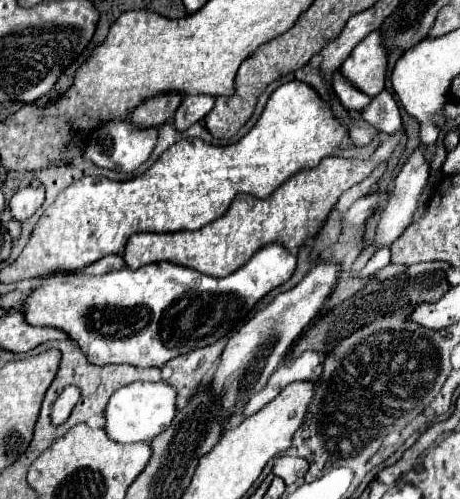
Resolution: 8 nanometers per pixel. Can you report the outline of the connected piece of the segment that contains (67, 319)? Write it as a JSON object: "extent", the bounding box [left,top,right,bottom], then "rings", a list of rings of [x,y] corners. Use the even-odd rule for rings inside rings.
{"extent":[21,243,295,367],"rings":[[[279,243],[265,245],[255,251],[239,271],[227,277],[209,277],[195,269],[185,269],[173,263],[149,263],[139,269],[123,267],[103,275],[85,275],[69,271],[53,271],[51,275],[39,277],[43,285],[29,289],[27,299],[21,305],[25,321],[31,325],[49,325],[65,331],[85,353],[89,363],[111,365],[127,363],[133,367],[163,367],[169,359],[189,353],[193,349],[207,347],[217,339],[229,335],[239,327],[255,303],[265,297],[271,289],[283,285],[295,271],[295,255],[289,255]]]}

